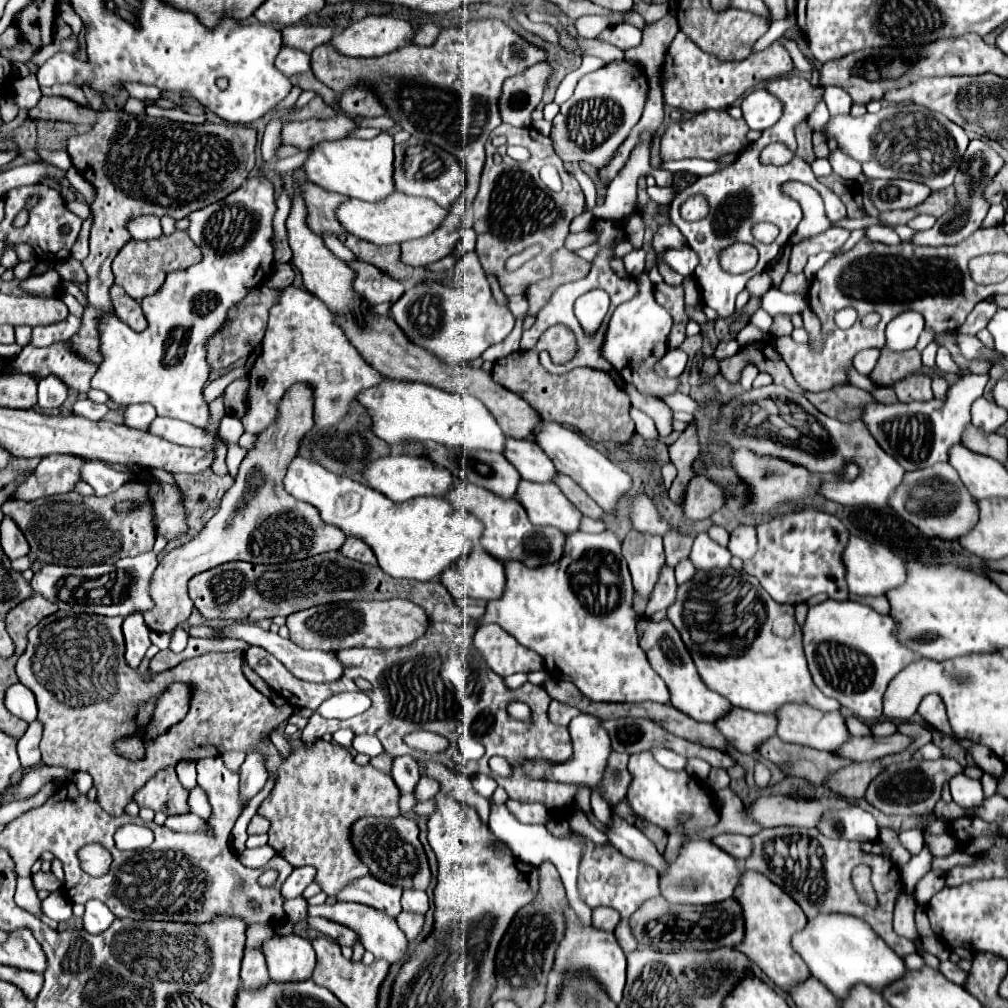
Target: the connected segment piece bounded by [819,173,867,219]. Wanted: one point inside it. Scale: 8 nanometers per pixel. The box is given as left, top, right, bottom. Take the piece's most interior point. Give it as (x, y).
(849, 192)

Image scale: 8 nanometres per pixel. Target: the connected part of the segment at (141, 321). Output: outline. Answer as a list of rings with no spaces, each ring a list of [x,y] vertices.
[[[111,287],[111,299],[115,313],[119,313],[119,319],[123,319],[123,323],[127,323],[133,331],[143,331],[147,327],[147,319],[141,311],[141,305],[135,299],[131,299],[121,287]]]

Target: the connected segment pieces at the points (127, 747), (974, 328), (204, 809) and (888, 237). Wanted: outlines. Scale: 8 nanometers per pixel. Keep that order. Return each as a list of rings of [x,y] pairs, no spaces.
[[[127,737],[127,739],[121,739],[121,741],[115,741],[115,753],[117,755],[123,755],[127,759],[143,759],[143,743],[141,739],[137,737]]]
[[[989,301],[979,303],[979,305],[971,311],[971,315],[965,319],[965,323],[963,323],[963,327],[959,329],[959,333],[975,335],[977,331],[985,329],[987,323],[989,323],[989,319],[991,319],[991,315],[993,315],[995,311],[997,311],[997,307],[995,307],[993,303],[989,303]]]
[[[195,787],[189,791],[189,799],[187,799],[187,805],[189,805],[189,811],[195,813],[197,817],[201,819],[209,819],[211,817],[211,807],[209,807],[209,801],[205,797],[205,793]]]
[[[883,225],[867,227],[865,235],[867,235],[869,241],[881,241],[881,243],[887,243],[887,245],[897,245],[901,241],[899,235],[891,227],[883,227]]]

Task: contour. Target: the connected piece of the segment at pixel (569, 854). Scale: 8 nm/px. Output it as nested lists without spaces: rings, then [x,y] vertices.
[[[491,801],[489,829],[493,831],[495,837],[505,841],[511,847],[513,855],[517,859],[521,859],[523,863],[539,865],[543,861],[551,861],[557,867],[559,875],[561,875],[561,881],[563,881],[565,891],[567,891],[569,905],[583,919],[583,923],[591,923],[591,909],[583,903],[583,899],[579,899],[579,893],[577,893],[577,867],[579,867],[579,857],[581,857],[581,849],[579,849],[577,841],[573,841],[573,839],[555,839],[545,829],[545,825],[525,825],[525,823],[519,823],[515,819],[515,815],[511,815],[511,811],[507,811],[507,807],[503,807],[503,803],[495,803],[495,801]]]

